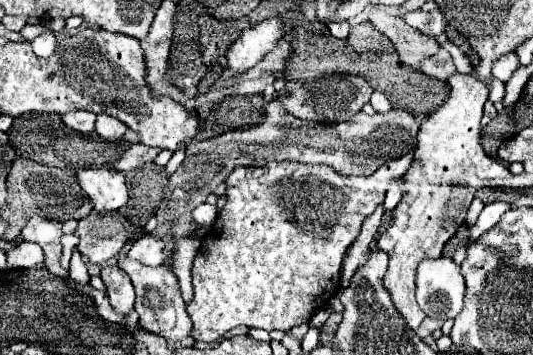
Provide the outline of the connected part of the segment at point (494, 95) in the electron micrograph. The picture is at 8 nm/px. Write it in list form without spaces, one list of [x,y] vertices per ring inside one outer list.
[[[492,80],[492,86],[490,86],[490,100],[496,104],[496,102],[502,102],[504,100],[504,94],[506,94],[506,84],[500,82],[500,80]]]

